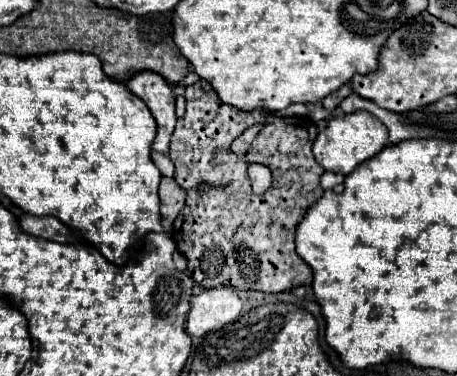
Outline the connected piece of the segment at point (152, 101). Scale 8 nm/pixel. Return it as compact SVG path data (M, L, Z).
M152 71L136 73L126 83L126 87L146 103L146 107L150 109L150 113L154 115L154 119L158 123L158 133L152 143L154 151L168 153L170 137L174 133L174 123L176 123L172 87L160 75L152 73Z

